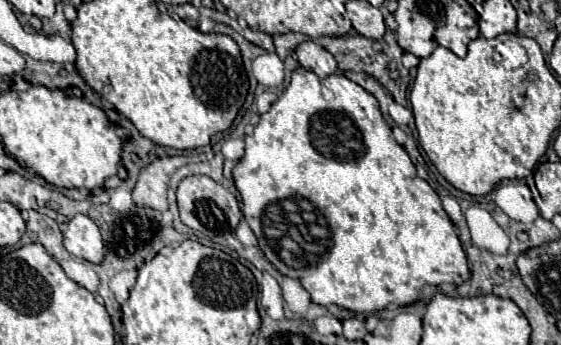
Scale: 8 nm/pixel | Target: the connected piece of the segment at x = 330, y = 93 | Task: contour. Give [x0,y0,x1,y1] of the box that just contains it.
[233,67,471,313]

